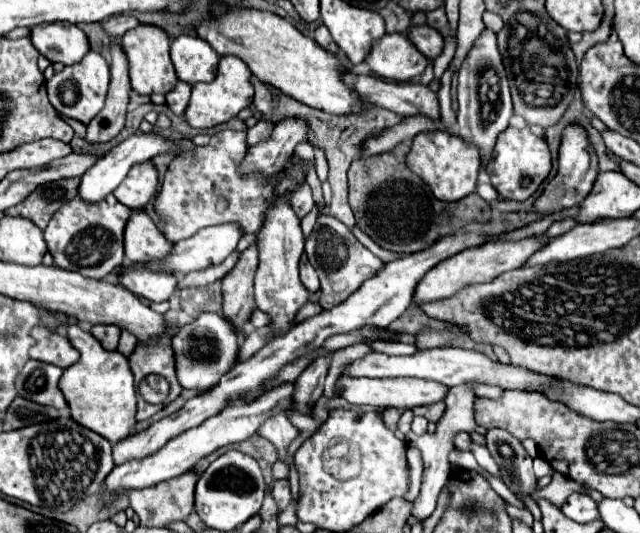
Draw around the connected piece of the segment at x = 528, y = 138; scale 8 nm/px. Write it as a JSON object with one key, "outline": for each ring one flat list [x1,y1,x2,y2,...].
{"outline":[[508,127,506,131,502,131,500,139,496,139,492,159,486,167,490,175,490,183,500,193,500,197,514,199,514,201,526,201,548,177,550,169,552,169,552,161,550,161,550,151,546,141,542,137,536,137,528,127,524,129]]}

